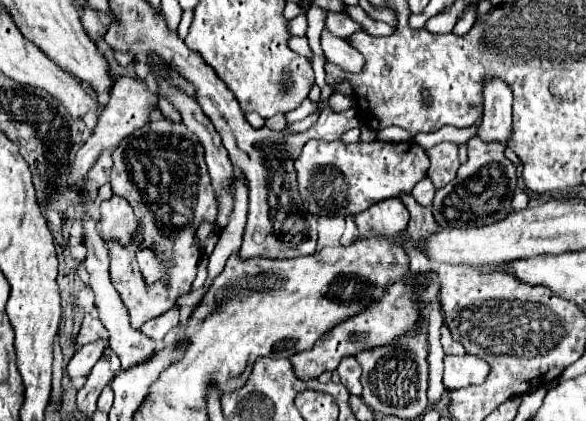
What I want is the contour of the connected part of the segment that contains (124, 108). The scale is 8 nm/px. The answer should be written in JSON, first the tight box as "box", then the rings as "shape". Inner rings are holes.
{"box":[70,77,156,183],"shape":[[[120,77],[116,81],[116,85],[112,87],[110,91],[110,101],[108,105],[102,109],[100,113],[100,119],[98,119],[98,125],[96,125],[96,131],[92,133],[92,137],[88,139],[88,143],[78,151],[76,155],[76,161],[74,161],[74,167],[72,167],[72,175],[70,175],[70,183],[78,183],[84,179],[84,175],[92,169],[92,165],[96,163],[98,155],[104,151],[104,149],[110,149],[114,147],[120,139],[128,137],[132,131],[144,127],[150,117],[152,117],[152,107],[156,103],[156,97],[148,91],[148,87],[136,79],[130,79],[130,77]]]}

